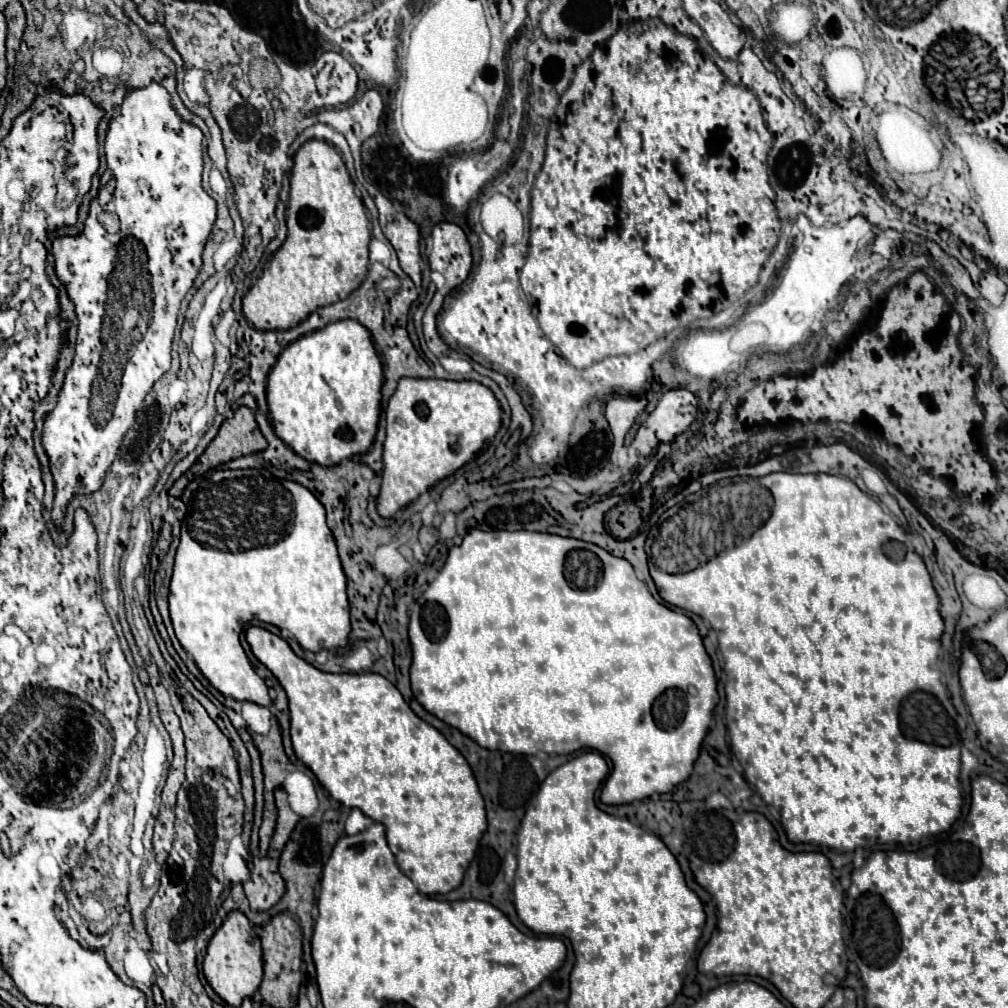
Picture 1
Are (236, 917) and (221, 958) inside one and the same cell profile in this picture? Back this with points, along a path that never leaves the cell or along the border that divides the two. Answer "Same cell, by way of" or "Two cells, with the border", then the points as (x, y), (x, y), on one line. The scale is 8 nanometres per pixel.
Same cell, by way of (222, 952)

